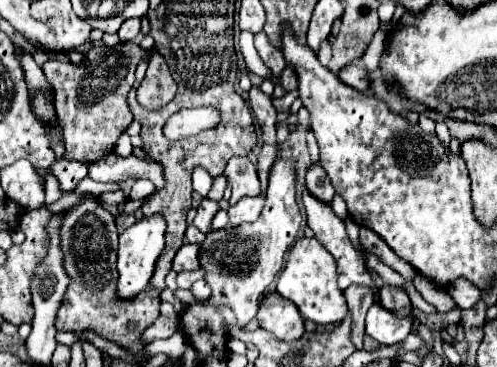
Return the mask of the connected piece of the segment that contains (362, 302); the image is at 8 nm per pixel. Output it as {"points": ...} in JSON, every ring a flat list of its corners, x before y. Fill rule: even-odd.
{"points":[[349,286,345,292,351,316,353,316,353,340,357,342,357,348,363,348,363,336,365,336,365,314,369,306,375,302,375,292,369,286]]}

